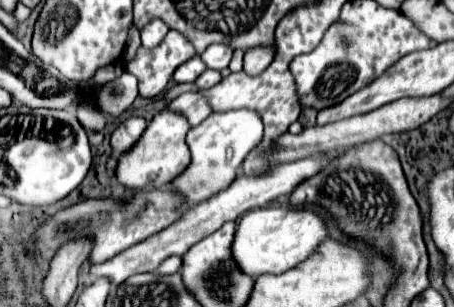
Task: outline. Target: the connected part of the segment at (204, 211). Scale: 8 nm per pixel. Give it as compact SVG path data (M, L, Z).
M319 155L319 157L301 159L301 161L281 163L281 165L275 165L271 169L271 173L261 175L261 177L243 177L241 175L225 191L221 191L221 193L213 195L211 199L207 199L207 201L191 207L189 211L185 211L175 223L171 223L171 227L165 227L163 231L151 235L149 239L143 239L135 247L125 249L123 253L115 255L113 259L109 259L105 263L91 265L91 275L95 275L95 277L109 277L111 283L119 285L119 283L123 283L123 279L127 279L127 277L131 277L135 273L155 273L157 267L161 265L161 261L165 261L167 257L183 255L189 247L193 247L199 239L211 235L225 221L235 221L237 217L241 217L243 213L247 213L251 209L263 207L263 205L275 201L281 195L289 195L303 179L315 175L325 165L329 165L329 155Z

